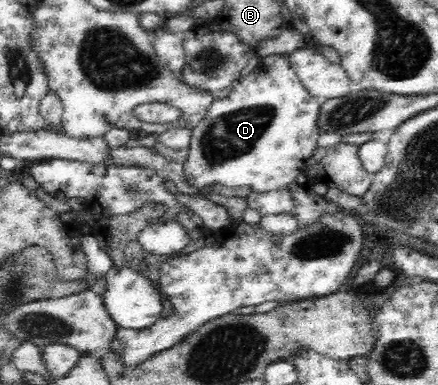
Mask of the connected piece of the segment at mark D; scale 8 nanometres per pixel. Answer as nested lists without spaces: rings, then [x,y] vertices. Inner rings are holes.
[[[273,54],[258,58],[258,65],[247,76],[232,82],[229,90],[216,96],[205,118],[192,129],[191,146],[183,163],[185,175],[198,189],[219,183],[236,187],[248,186],[255,192],[267,192],[285,186],[301,177],[305,164],[319,144],[319,112],[321,104],[303,86],[302,80],[291,66],[290,54]]]

